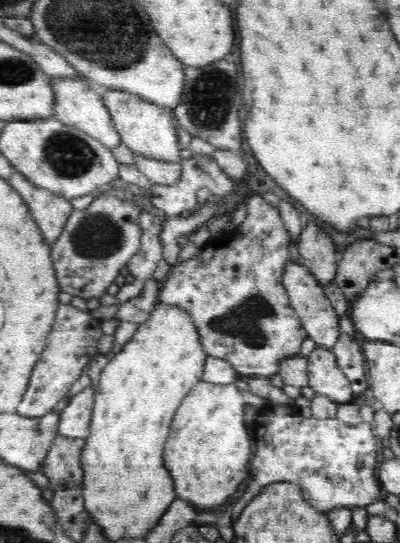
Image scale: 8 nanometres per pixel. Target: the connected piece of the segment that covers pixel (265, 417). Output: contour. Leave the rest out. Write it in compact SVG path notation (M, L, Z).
M271 403L259 410L253 426L252 437L257 446L248 467L252 469L252 481L248 491L231 509L232 522L240 513L238 509L242 509L254 493L274 482L298 484L298 488L304 491L306 501L324 514L340 507L349 510L352 507L365 508L380 499L381 485L376 467L381 450L370 423L351 426L337 418L304 418L291 404Z

